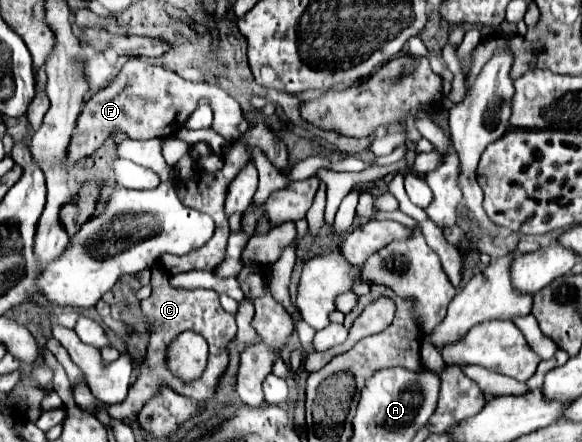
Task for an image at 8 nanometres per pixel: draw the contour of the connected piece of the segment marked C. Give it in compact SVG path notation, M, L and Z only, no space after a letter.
M161 266L153 268L151 286L153 286L153 294L145 302L141 302L145 324L149 328L149 346L147 346L145 366L141 368L135 384L131 386L127 400L123 404L105 408L113 418L123 420L127 424L137 422L137 416L139 416L141 408L145 406L145 402L149 402L149 398L157 396L161 386L173 386L173 376L163 370L165 368L165 348L173 340L173 336L177 336L183 330L195 330L209 342L209 362L207 362L207 368L205 368L203 376L197 382L193 382L189 386L183 386L181 392L177 392L177 394L181 394L185 398L193 398L197 402L207 402L209 398L213 398L217 394L219 378L227 370L227 364L229 364L229 348L227 346L237 334L235 316L227 314L221 308L219 294L215 290L203 290L203 288L181 290L181 288L173 288L169 284L167 274L161 272Z

